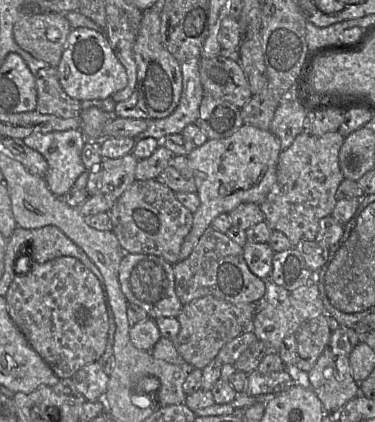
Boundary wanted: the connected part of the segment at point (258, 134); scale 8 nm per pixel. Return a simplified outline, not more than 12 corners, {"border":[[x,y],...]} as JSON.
{"border":[[244,124],[187,156],[200,205],[179,260],[220,214],[262,203],[283,150]]}

